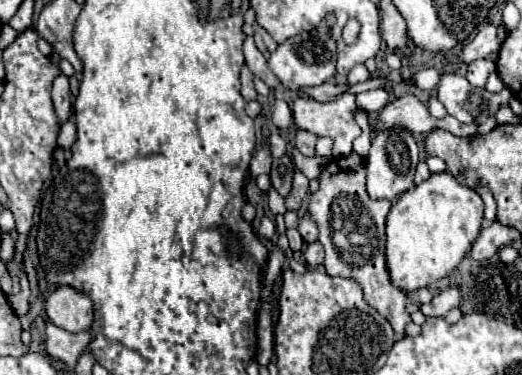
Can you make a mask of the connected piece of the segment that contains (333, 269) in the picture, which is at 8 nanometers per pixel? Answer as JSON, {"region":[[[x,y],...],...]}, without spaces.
{"region":[[[355,153],[333,159],[331,163],[325,165],[321,173],[321,185],[319,189],[311,195],[307,213],[319,227],[319,243],[325,247],[325,269],[329,275],[345,275],[353,277],[365,291],[365,301],[381,313],[393,327],[397,335],[405,335],[405,325],[411,321],[411,317],[405,313],[407,299],[405,295],[391,283],[389,271],[387,271],[387,261],[385,261],[385,219],[389,213],[391,203],[389,201],[373,201],[367,191],[365,191],[365,165],[363,159]]]}

